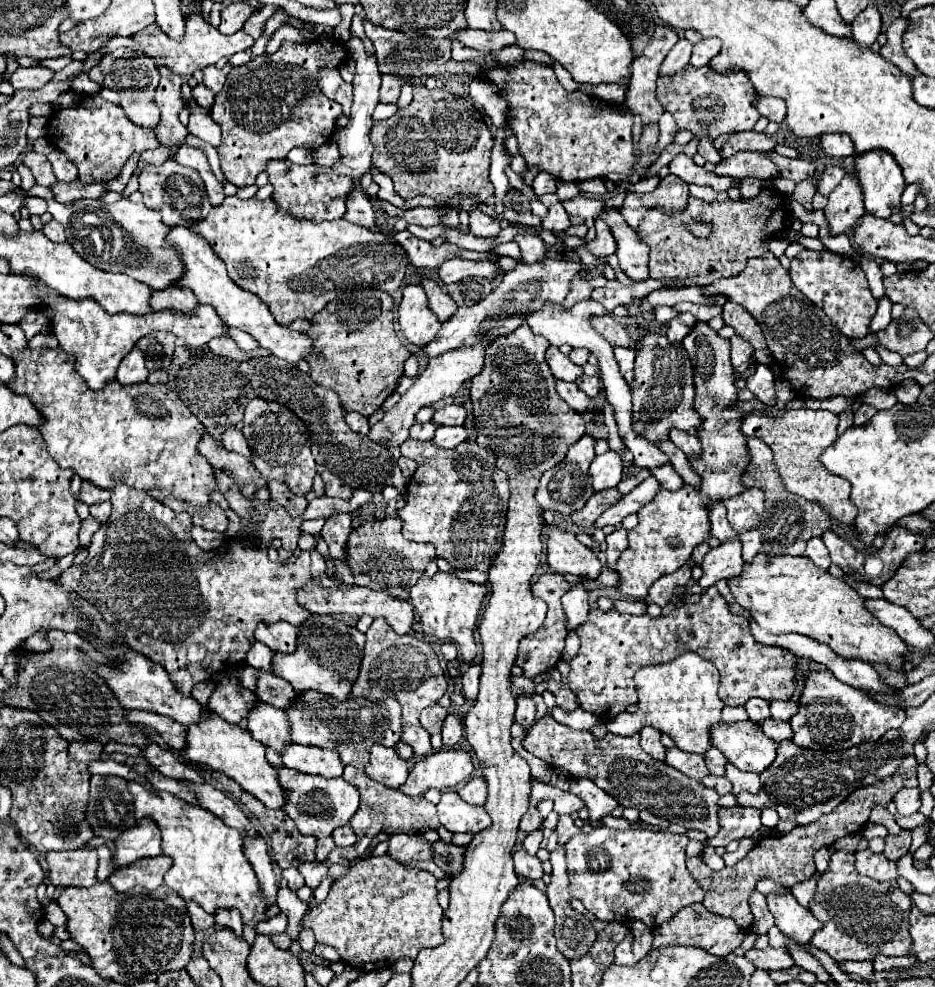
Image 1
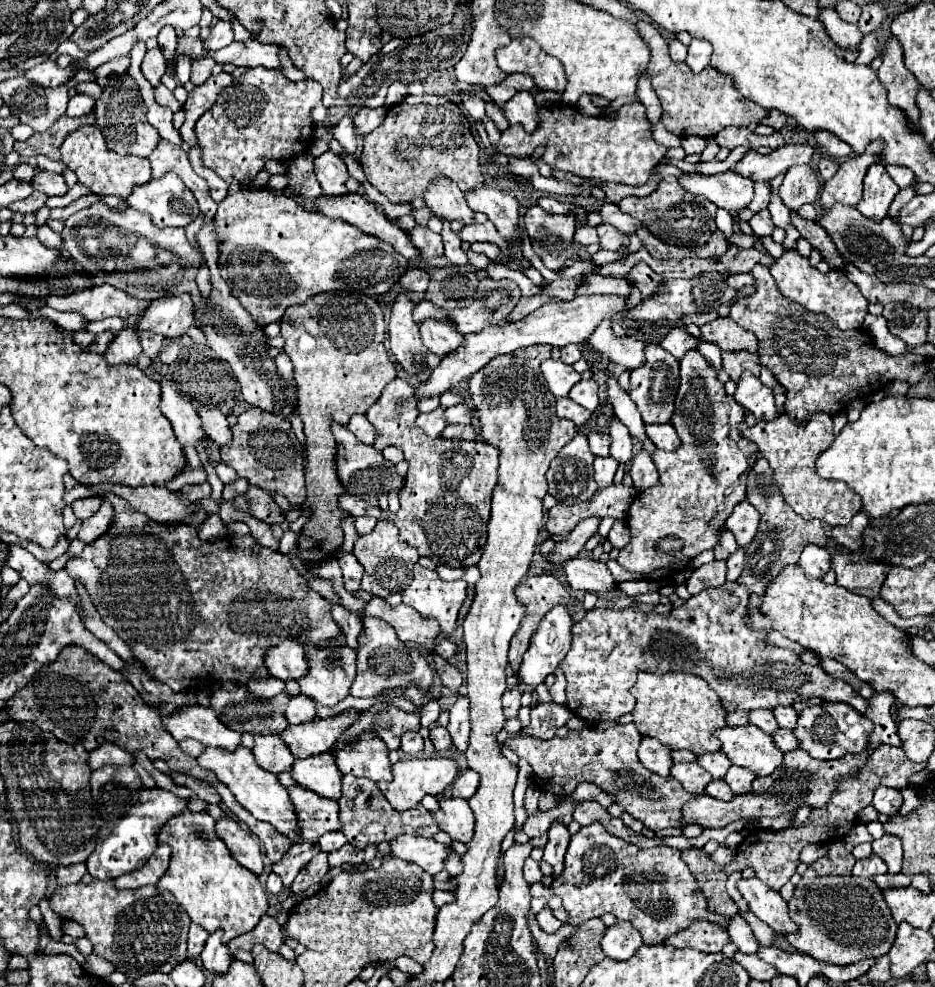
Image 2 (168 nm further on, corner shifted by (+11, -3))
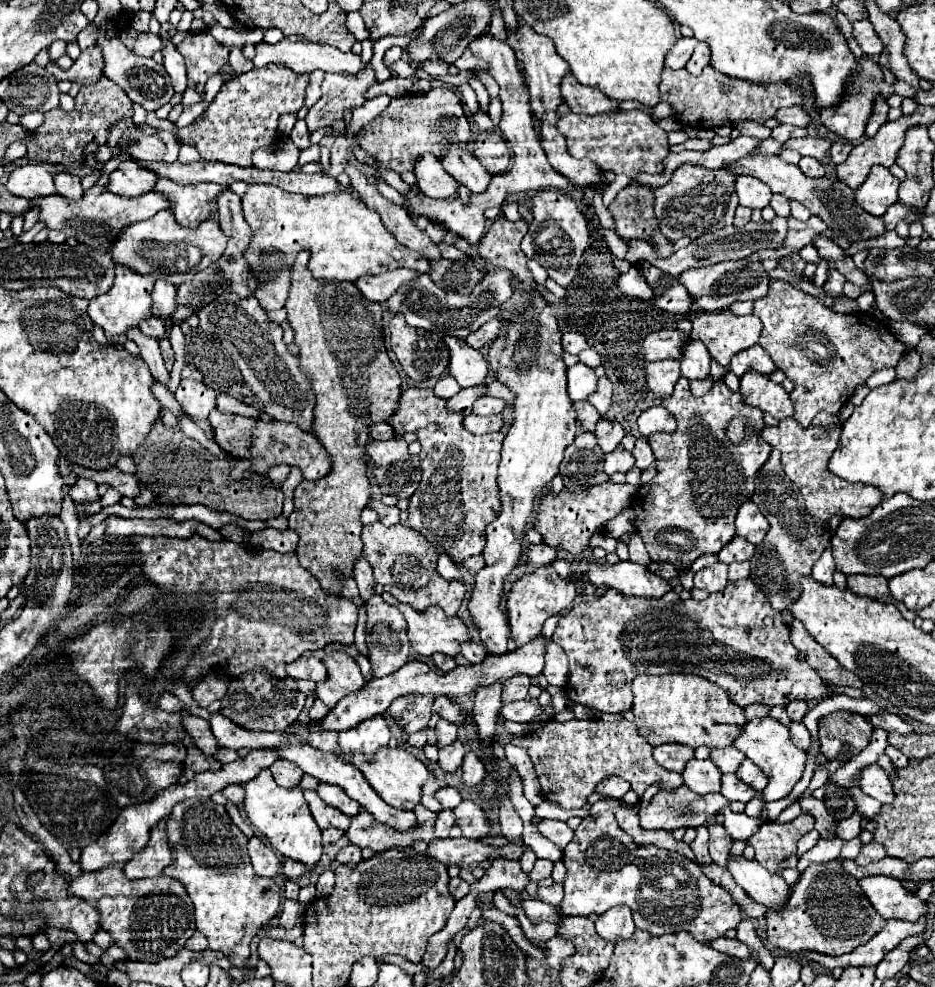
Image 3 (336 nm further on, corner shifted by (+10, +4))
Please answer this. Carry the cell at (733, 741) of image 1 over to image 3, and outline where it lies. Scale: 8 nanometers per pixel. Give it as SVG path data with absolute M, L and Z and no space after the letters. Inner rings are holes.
M763 717L763 719L753 719L747 725L743 725L741 735L735 739L733 743L741 753L745 753L747 759L751 759L755 765L761 767L761 771L767 775L769 785L763 789L763 799L765 801L775 801L775 799L783 799L789 795L789 791L793 789L793 785L801 779L803 769L805 769L805 753L801 749L797 749L791 739L789 739L789 731L785 725L781 725L777 719L773 717Z

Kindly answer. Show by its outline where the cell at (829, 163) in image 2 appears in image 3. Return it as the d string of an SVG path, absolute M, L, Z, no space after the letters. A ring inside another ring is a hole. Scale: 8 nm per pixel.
M833 143L831 149L829 149L829 159L835 165L839 165L839 163L843 163L847 159L847 155L849 155L851 149L853 149L853 143Z

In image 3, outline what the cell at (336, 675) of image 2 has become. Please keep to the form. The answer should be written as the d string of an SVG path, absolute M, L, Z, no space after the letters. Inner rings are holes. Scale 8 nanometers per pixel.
M331 651L323 659L327 667L327 679L317 683L317 699L321 699L329 709L337 705L337 701L365 685L365 679L359 671L357 661L345 651Z

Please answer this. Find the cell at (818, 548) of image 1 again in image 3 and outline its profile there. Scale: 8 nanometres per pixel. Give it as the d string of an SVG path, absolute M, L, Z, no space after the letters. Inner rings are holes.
M831 549L823 551L823 555L815 561L815 567L811 571L811 577L819 583L825 583L825 585L831 585L833 583L833 571L835 571L835 561L833 561L833 555L831 555Z

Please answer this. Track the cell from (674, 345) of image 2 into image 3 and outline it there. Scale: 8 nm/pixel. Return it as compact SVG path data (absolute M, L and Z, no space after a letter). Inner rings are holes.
M689 339L683 343L683 359L681 359L681 375L687 379L705 379L709 375L711 355L701 341Z

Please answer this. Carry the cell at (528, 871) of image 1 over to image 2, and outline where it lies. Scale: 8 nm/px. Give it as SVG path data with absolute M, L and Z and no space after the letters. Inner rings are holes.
M526 858L526 864L524 864L524 878L528 884L534 884L534 882L540 882L542 878L542 870L540 870L540 864L534 862L532 858Z

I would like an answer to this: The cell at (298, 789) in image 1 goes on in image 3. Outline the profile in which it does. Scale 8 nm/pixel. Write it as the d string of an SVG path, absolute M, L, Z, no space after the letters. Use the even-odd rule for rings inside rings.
M303 791L303 795L305 795L305 801L307 801L309 809L311 809L311 815L313 815L315 823L321 829L327 829L327 827L333 825L333 827L339 827L339 829L345 831L349 827L347 815L343 815L339 809L327 805L327 803L323 803L315 791Z

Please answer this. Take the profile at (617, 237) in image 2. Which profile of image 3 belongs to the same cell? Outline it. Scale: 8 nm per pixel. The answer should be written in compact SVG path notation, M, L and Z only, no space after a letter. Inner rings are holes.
M631 185L624 188L618 195L628 198L628 203L613 201L609 211L615 219L615 233L621 239L651 239L659 245L659 257L669 257L671 241L667 241L657 229L657 219L653 215L653 193L651 188L638 186L636 193L631 193ZM638 192L638 194L637 194Z

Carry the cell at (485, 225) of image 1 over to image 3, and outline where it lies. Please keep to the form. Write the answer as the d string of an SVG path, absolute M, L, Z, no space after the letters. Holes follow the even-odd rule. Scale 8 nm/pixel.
M431 153L417 159L415 177L417 177L417 187L431 199L457 197L459 183L443 169L441 161Z

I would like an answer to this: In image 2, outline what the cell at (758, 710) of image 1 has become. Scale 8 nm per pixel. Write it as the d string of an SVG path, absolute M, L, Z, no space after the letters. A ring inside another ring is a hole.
M752 710L750 712L750 724L758 726L766 734L774 734L778 730L778 722L776 722L772 710Z

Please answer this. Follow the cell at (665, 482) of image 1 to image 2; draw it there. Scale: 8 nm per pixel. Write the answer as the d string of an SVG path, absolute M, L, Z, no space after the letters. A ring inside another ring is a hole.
M646 450L636 452L636 456L632 458L630 476L632 476L634 488L638 492L642 492L648 486L654 486L654 482L658 482L658 470L656 470L656 466L654 466L654 462Z

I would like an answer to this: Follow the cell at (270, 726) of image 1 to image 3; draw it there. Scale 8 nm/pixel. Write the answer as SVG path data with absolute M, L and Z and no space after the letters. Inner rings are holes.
M285 759L275 761L271 767L273 779L281 785L281 787L297 787L299 779L303 777L303 771L299 767L295 767L295 763L287 763Z

